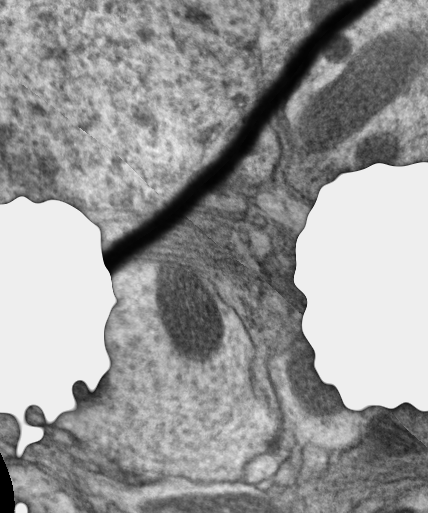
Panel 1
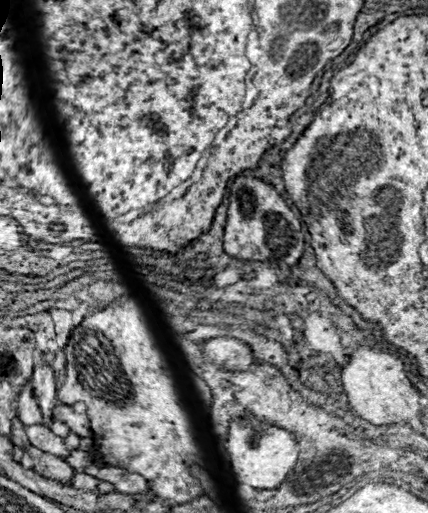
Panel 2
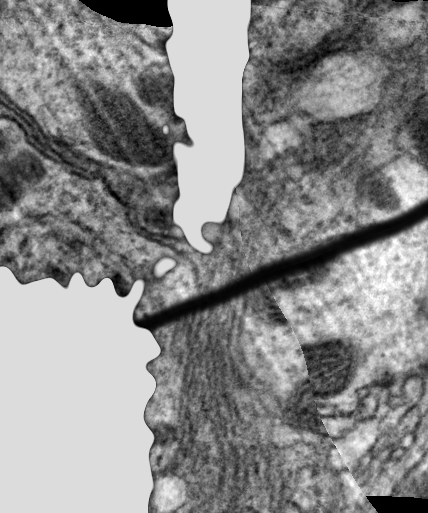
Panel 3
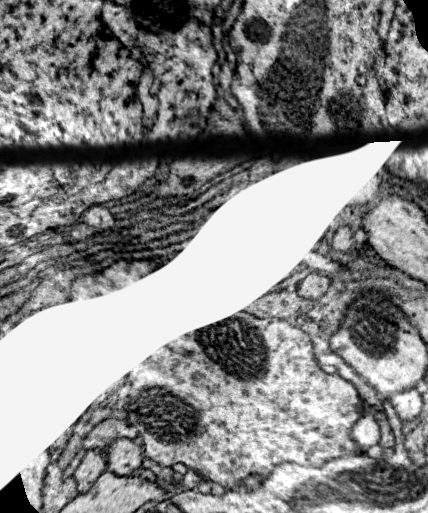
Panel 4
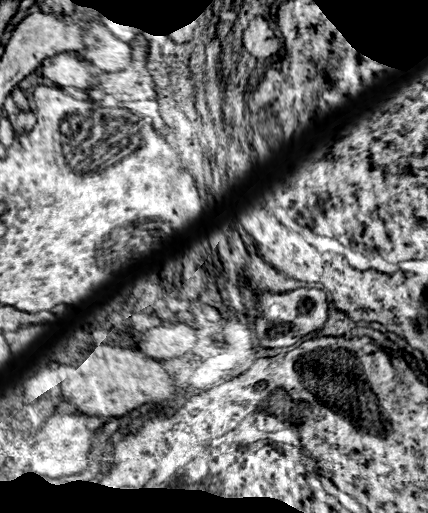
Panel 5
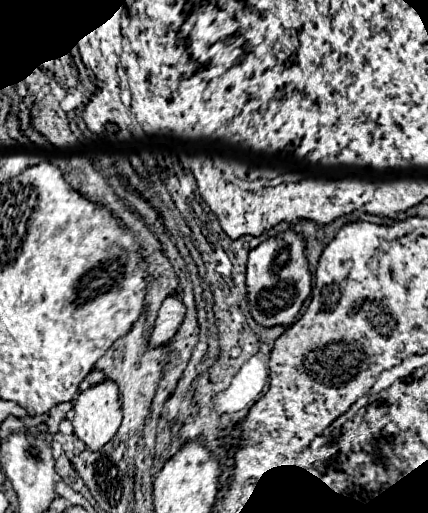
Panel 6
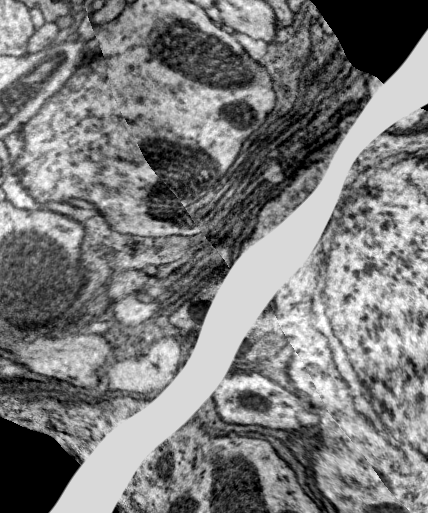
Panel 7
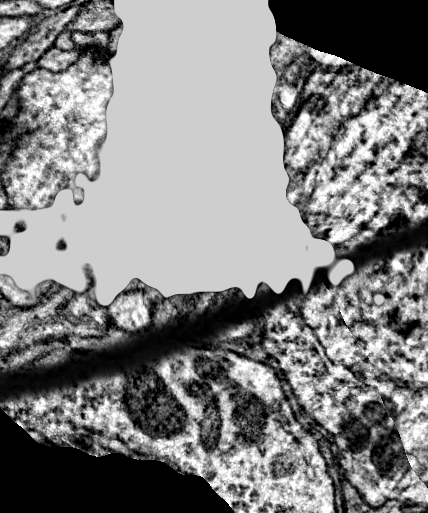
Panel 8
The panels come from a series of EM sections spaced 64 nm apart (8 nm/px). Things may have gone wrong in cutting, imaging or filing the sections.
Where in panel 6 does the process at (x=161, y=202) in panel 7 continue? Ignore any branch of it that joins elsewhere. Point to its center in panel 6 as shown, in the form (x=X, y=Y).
(x=34, y=298)

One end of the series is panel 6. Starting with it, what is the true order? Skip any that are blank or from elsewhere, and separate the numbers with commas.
6, 8, 2, 3, 5, 4, 1, 7

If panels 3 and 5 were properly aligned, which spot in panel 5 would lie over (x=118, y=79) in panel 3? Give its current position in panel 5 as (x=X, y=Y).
(x=328, y=417)

